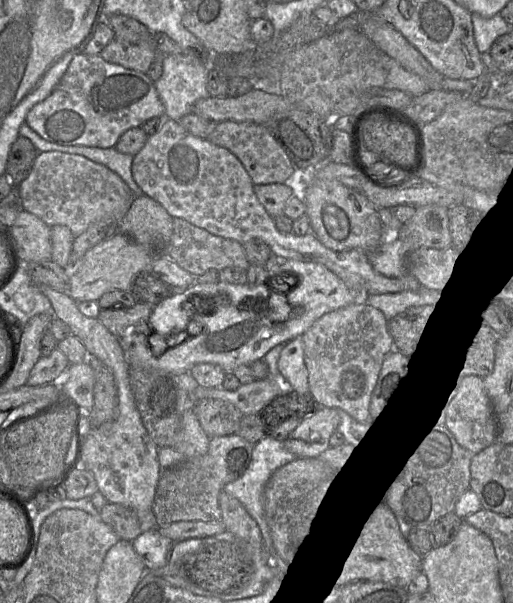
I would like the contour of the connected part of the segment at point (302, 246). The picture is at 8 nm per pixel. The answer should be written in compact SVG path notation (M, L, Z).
M165 118L161 129L148 136L145 146L133 157L132 176L142 192L161 204L171 217L182 218L213 235L235 240L242 245L250 239L258 238L270 247L276 258L321 263L336 274L349 289L362 296L408 290L408 283L404 278L389 278L376 272L368 259L368 253L363 250L334 251L325 247L312 232L303 236L280 232L274 218L257 199L254 184L240 160L228 149L190 134L179 121Z

